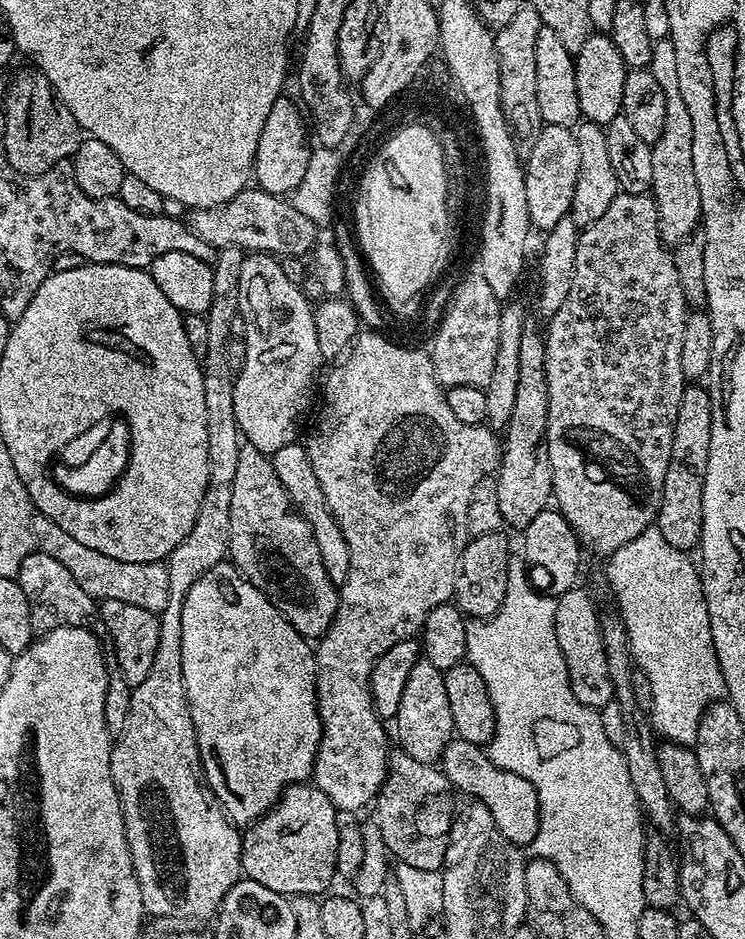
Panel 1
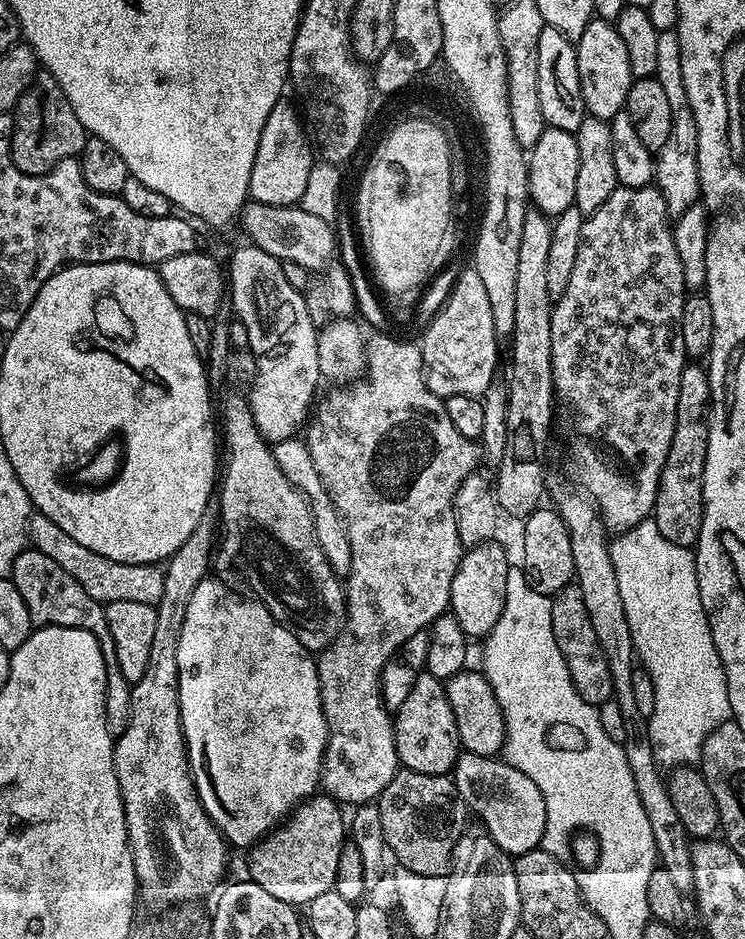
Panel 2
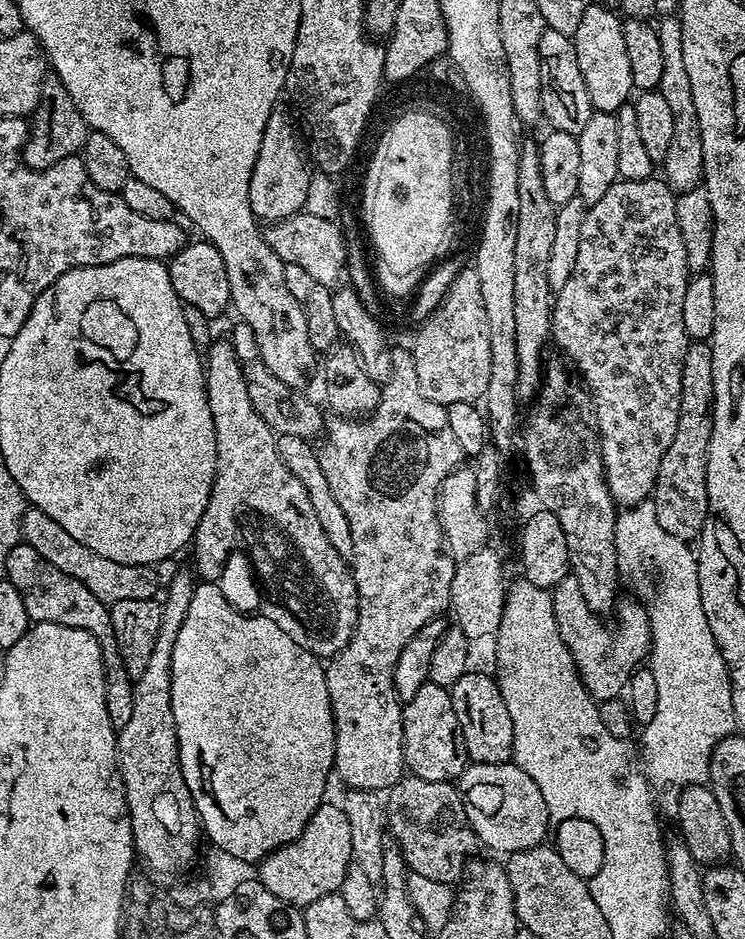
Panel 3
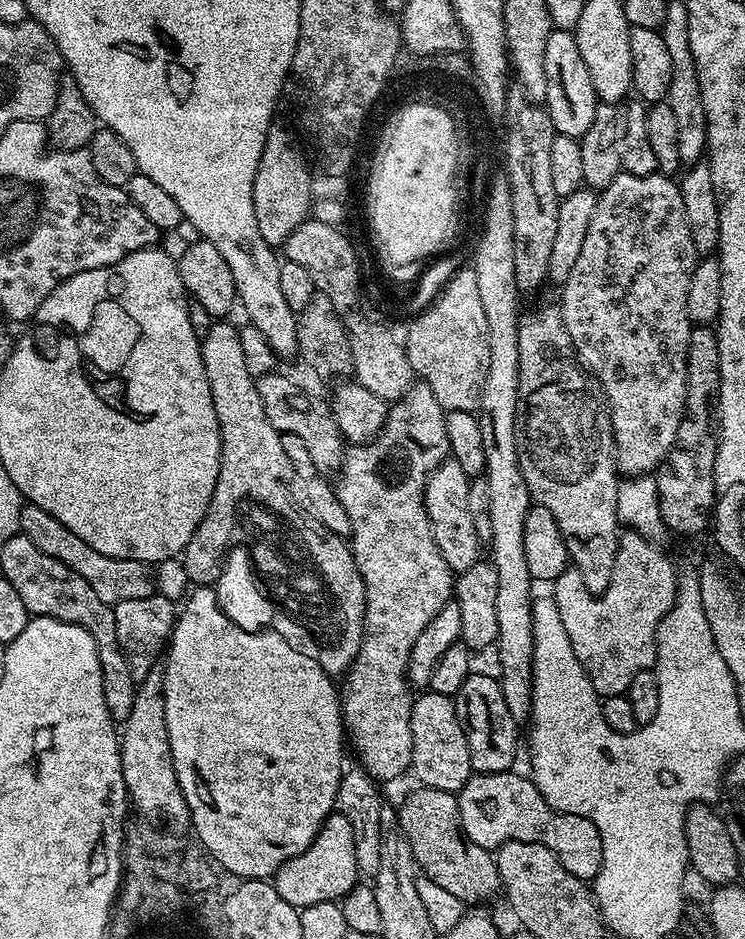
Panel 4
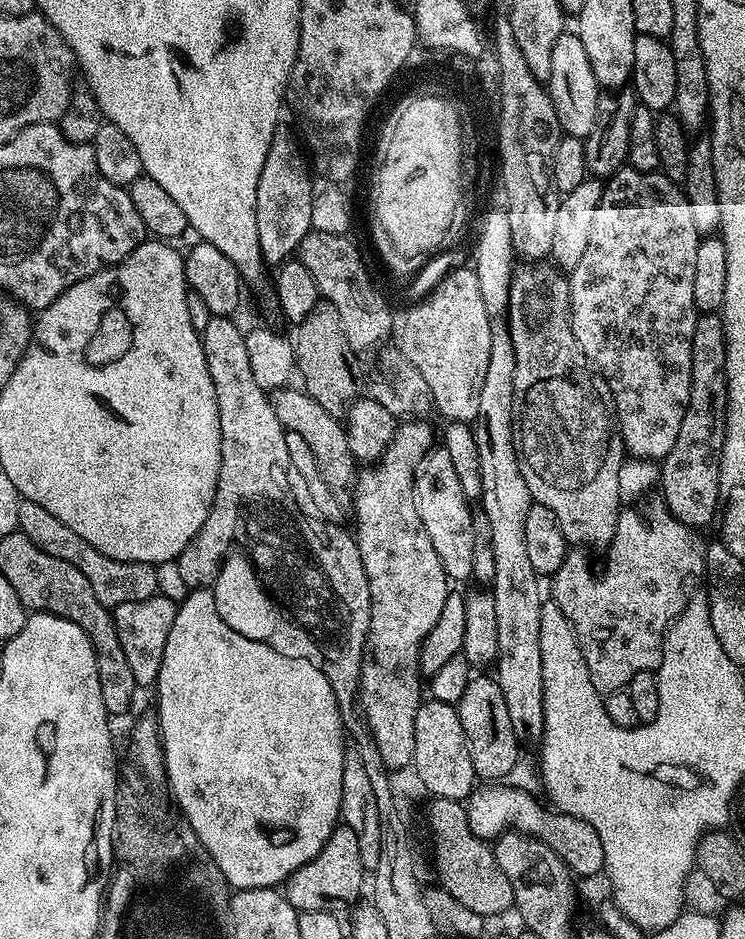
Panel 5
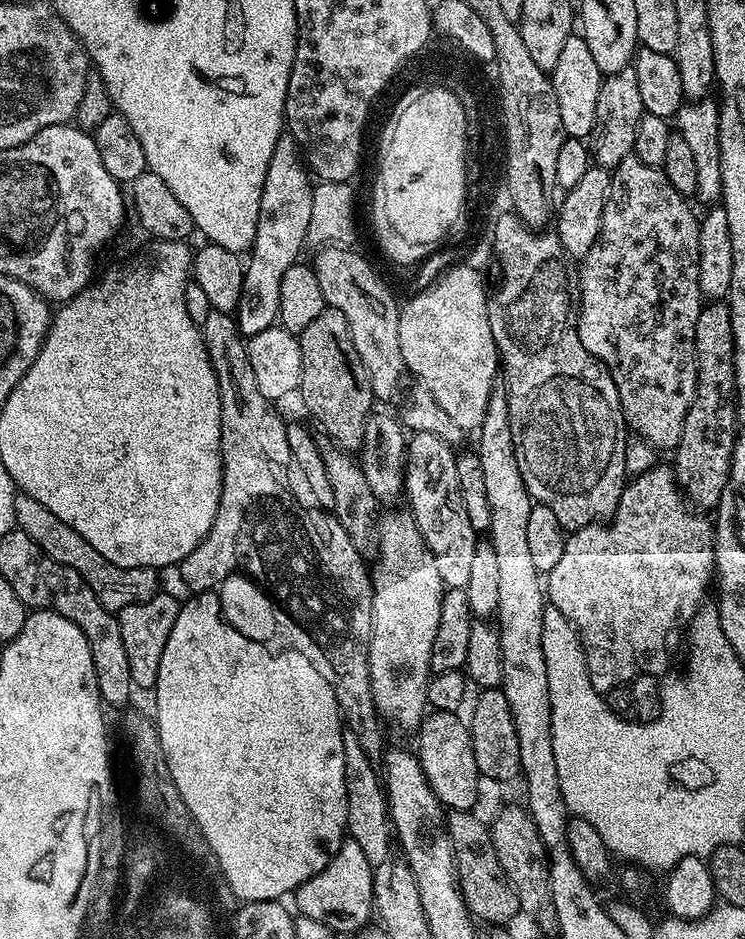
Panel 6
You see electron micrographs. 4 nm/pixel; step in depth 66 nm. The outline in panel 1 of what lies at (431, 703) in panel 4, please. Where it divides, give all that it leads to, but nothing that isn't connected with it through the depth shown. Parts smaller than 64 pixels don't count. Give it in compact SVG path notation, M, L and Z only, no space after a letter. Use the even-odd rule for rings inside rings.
M421 658L418 662L414 662L414 668L410 670L410 675L406 678L406 686L402 689L402 703L398 706L398 714L394 721L395 743L397 740L400 743L397 744L399 751L410 754L410 758L414 758L415 761L423 764L436 764L441 754L444 753L444 747L454 738L453 726L454 718L450 714L450 702L446 695L444 674L438 670L438 666L434 666L434 662Z

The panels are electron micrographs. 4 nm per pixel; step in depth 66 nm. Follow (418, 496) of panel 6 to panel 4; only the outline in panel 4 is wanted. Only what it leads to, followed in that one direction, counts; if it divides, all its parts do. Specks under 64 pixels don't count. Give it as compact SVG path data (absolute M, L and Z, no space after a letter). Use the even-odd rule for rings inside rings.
M449 458L434 469L424 487L424 509L432 527L434 542L446 566L456 574L465 572L481 559L482 545L474 530L474 521L470 518L470 505L466 498L469 483L466 470L462 470L456 460Z

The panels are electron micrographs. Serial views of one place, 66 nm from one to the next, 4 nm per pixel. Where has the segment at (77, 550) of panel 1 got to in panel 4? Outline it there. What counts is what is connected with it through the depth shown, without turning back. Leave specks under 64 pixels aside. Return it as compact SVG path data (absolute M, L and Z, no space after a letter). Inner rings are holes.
M25 503L21 507L20 532L26 538L30 538L30 542L34 542L38 550L42 550L42 554L50 554L50 558L58 558L58 562L70 566L74 574L86 578L86 583L94 589L94 594L98 594L98 598L102 598L102 602L115 606L118 602L130 602L134 598L150 598L157 595L156 573L153 565L143 564L140 560L123 560L98 554L94 546L82 542L78 534L66 530L66 526L58 522L58 518L50 518L50 514L46 514L46 510L38 506Z

